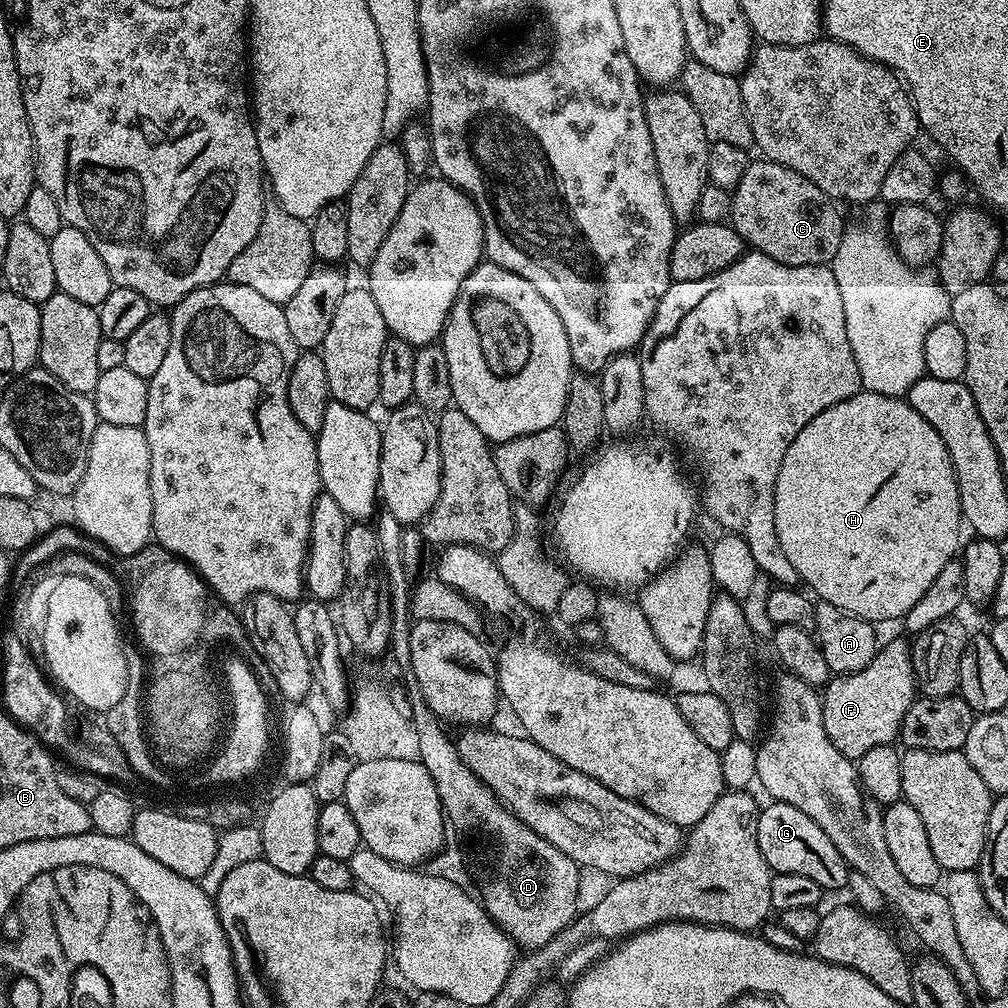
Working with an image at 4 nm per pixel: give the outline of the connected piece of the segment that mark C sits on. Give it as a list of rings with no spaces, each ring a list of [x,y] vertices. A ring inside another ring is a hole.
[[[757,159],[749,163],[742,182],[731,189],[732,228],[755,251],[786,266],[831,265],[846,227],[834,200],[802,174],[778,162]]]

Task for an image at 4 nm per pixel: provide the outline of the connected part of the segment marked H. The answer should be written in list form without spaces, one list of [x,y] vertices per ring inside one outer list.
[[[865,390],[856,392],[846,402],[838,402],[830,406],[830,410],[822,410],[814,422],[806,422],[798,438],[790,442],[790,450],[786,450],[786,458],[782,458],[782,467],[778,469],[778,482],[774,486],[774,530],[778,530],[778,542],[782,546],[782,554],[786,554],[787,560],[798,570],[801,581],[813,588],[819,599],[826,604],[833,604],[848,612],[860,620],[877,622],[876,620],[899,621],[930,590],[930,582],[938,578],[942,566],[946,562],[957,559],[962,548],[960,540],[960,524],[962,528],[962,513],[960,511],[960,495],[958,494],[958,482],[954,474],[954,466],[950,462],[950,454],[946,450],[946,442],[914,410],[907,399],[898,396],[884,396],[882,393],[872,393]]]

